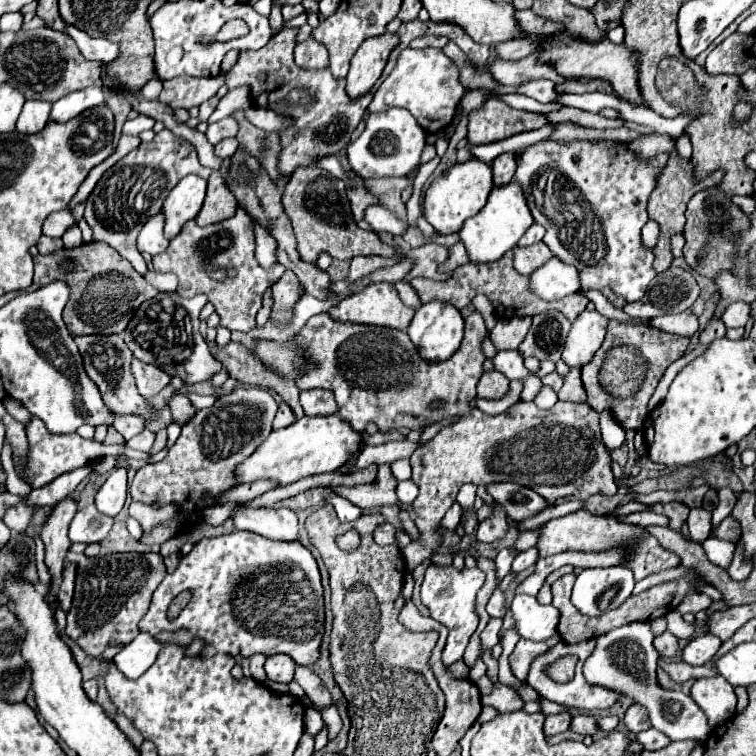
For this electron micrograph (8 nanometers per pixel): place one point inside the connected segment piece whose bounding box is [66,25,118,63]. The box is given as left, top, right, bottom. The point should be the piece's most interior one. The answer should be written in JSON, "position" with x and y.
{"position":[103,50]}

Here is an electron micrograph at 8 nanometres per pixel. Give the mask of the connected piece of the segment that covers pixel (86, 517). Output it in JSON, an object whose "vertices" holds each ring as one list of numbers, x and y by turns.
{"vertices":[[94,505,80,509,70,523,72,543,100,543,112,529,114,519,96,511]]}

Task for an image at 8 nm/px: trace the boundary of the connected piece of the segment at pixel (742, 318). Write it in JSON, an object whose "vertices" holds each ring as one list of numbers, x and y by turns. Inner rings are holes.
{"vertices":[[739,301,730,304,722,315,727,329,744,327,750,318,750,305]]}

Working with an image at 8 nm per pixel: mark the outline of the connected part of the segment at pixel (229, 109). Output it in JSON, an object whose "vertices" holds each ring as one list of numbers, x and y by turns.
{"vertices":[[242,86,227,92,219,101,218,107,208,118,207,123,214,123,225,117,232,115,238,110,245,110,252,106,250,90,247,86]]}

